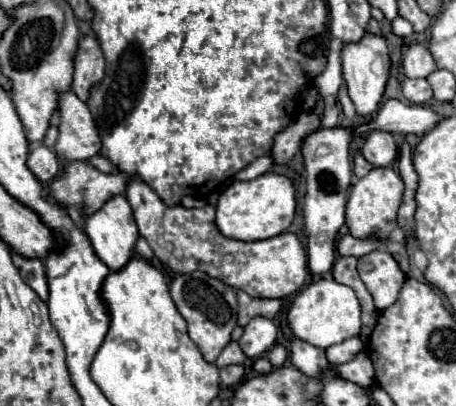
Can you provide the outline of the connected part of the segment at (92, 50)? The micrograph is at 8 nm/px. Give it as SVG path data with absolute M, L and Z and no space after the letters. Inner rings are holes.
M81 36L73 58L73 82L71 90L85 102L89 98L91 86L99 84L105 76L105 58L99 40L93 36Z

